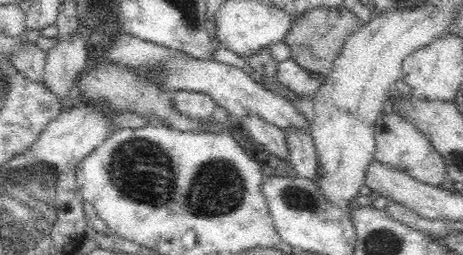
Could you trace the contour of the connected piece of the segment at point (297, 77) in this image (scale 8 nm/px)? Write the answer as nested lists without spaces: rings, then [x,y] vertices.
[[[291,58],[281,62],[278,66],[277,80],[296,94],[311,99],[324,85],[324,77],[308,73]]]

